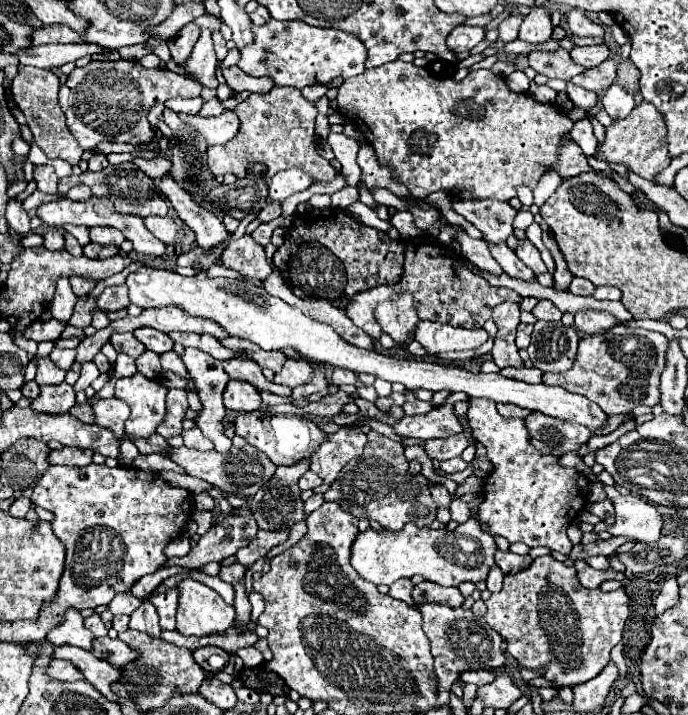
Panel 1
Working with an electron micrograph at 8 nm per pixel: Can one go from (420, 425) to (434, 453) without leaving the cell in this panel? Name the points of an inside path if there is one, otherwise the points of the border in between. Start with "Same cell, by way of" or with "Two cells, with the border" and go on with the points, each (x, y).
Two cells, with the border (425, 441), (432, 440), (435, 438), (449, 438), (449, 436), (454, 436), (455, 434), (463, 433)

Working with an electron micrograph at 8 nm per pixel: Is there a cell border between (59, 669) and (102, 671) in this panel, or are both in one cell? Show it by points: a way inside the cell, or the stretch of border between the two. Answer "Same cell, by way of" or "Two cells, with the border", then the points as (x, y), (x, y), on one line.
Two cells, with the border (54, 659), (68, 660), (69, 662), (72, 662), (85, 675), (85, 679)

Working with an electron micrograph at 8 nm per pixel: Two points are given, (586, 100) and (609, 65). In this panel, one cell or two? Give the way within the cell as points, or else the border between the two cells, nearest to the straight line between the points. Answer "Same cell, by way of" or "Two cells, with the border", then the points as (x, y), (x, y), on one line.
Two cells, with the border (571, 81), (573, 82), (573, 84), (581, 86), (581, 88), (585, 88), (585, 90), (590, 90), (600, 95)

